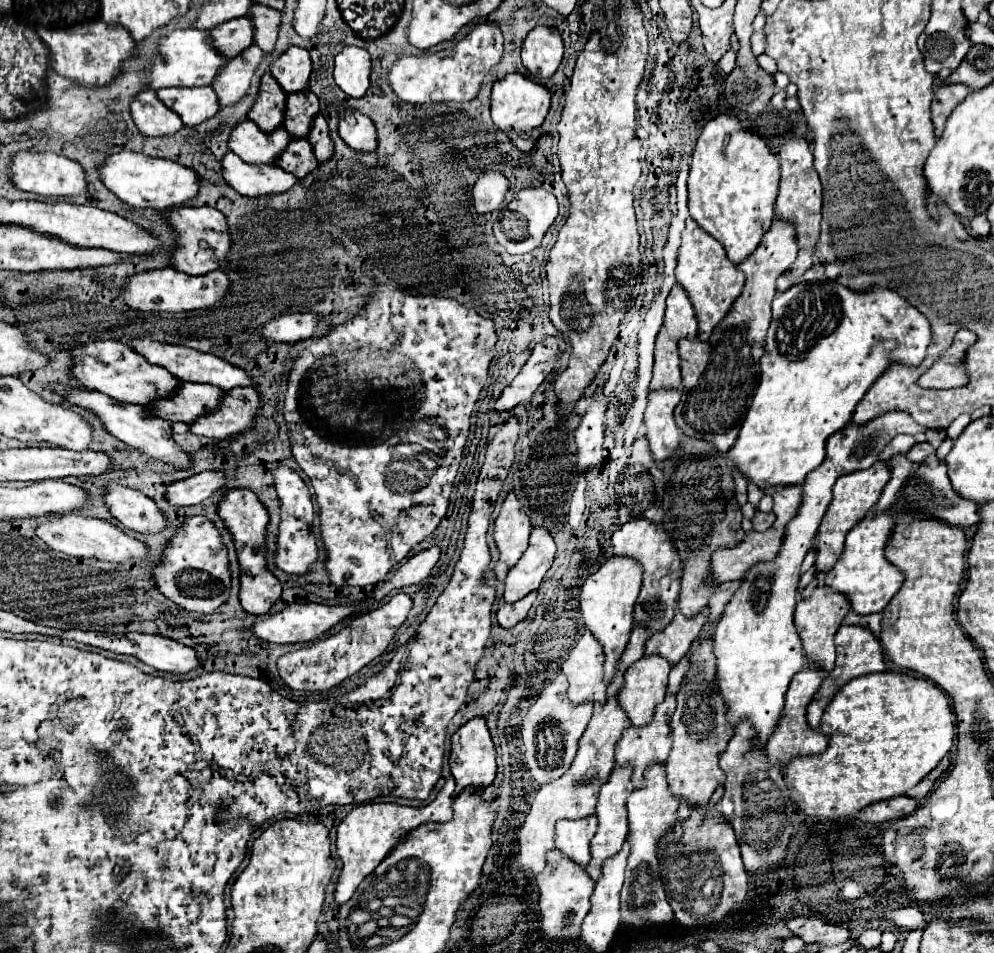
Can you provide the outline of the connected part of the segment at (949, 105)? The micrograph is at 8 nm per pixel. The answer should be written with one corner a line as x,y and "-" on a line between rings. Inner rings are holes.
940,84
936,88
934,100
932,100
932,124
934,124
934,132
938,138
944,130
948,114
954,110
958,102
962,102
962,98
966,98
968,92
970,88
964,84

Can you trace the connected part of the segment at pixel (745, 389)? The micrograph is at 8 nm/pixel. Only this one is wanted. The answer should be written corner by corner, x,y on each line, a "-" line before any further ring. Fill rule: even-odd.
774,220
756,252
738,264
738,268
746,274
744,290
732,304
724,322
716,326
708,344
684,340
678,346
682,360
682,390
686,394
682,394
682,400
674,410
676,424
686,436
704,440
718,452
726,452
736,440
744,414
756,392
760,378
758,360
762,356
770,324
770,302
776,294
776,278
794,264
796,252
798,246
792,226

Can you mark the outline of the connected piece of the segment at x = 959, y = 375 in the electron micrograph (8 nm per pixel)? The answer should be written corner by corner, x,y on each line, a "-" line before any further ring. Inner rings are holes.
960,328
956,338
954,338
952,348
948,348
944,354
940,354
940,358
918,378
920,386
924,386
924,388
962,386
966,382
966,374
960,366
960,358
968,350
968,346
972,346
974,340
976,340
976,336
970,330

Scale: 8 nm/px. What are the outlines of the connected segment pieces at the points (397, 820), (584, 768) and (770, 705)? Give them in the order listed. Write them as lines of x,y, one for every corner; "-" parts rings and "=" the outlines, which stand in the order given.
452,778
446,780
444,788
438,792
436,800
432,800
426,806
400,806
400,804
360,804
356,806
340,824
338,824
338,840
336,840
336,854
342,860
342,872
338,878
338,888
336,888
336,902
344,904
350,900
358,884
382,862
382,858
406,836
410,830
418,828
422,822
438,820
438,822
448,822
452,820
452,794
454,794
456,782
=
634,626
628,648
624,652
624,658
620,660
620,670
616,672
616,680
612,680
612,686
608,686
608,702
604,706
594,706
594,716
584,732
584,736
580,738
580,746
578,746
578,754
572,762
572,766
568,768
568,772
558,778
556,782
544,784
534,802
530,804
530,810
526,812
526,820
520,826
518,832
518,870
526,872
526,874
540,874
546,866
546,854
554,848
554,840
556,840
556,832
554,826
558,820
566,818
566,820
578,820
584,816
592,816
596,802
598,802
598,792
600,788
610,780
610,774
614,770
614,746
616,742
622,738
624,730
630,726
628,716
624,714
624,710
620,710
620,706
616,706
616,690
620,690
622,686
622,674
624,670
634,664
636,660
642,658
642,650
644,650
644,642
650,638
650,634
644,634
644,630
640,630
640,626
=
892,410
880,414
864,424
848,422
842,430
832,434
826,442
824,462
808,474
804,482
804,500
798,516
786,526
784,544
772,564
758,564
746,576
744,584
726,604
722,620
714,634
714,656
716,656
716,684
726,706
726,720
736,728
742,720
748,720
754,730
752,750
768,742
774,734
786,700
786,690
796,672
806,664
802,642
794,628
794,608
796,608
796,588
800,580
800,566
806,552
812,546
812,538
822,522
822,516
832,498
832,486
838,476
848,472
870,468
884,446
896,434
918,434
926,428
916,424
912,416
904,410

